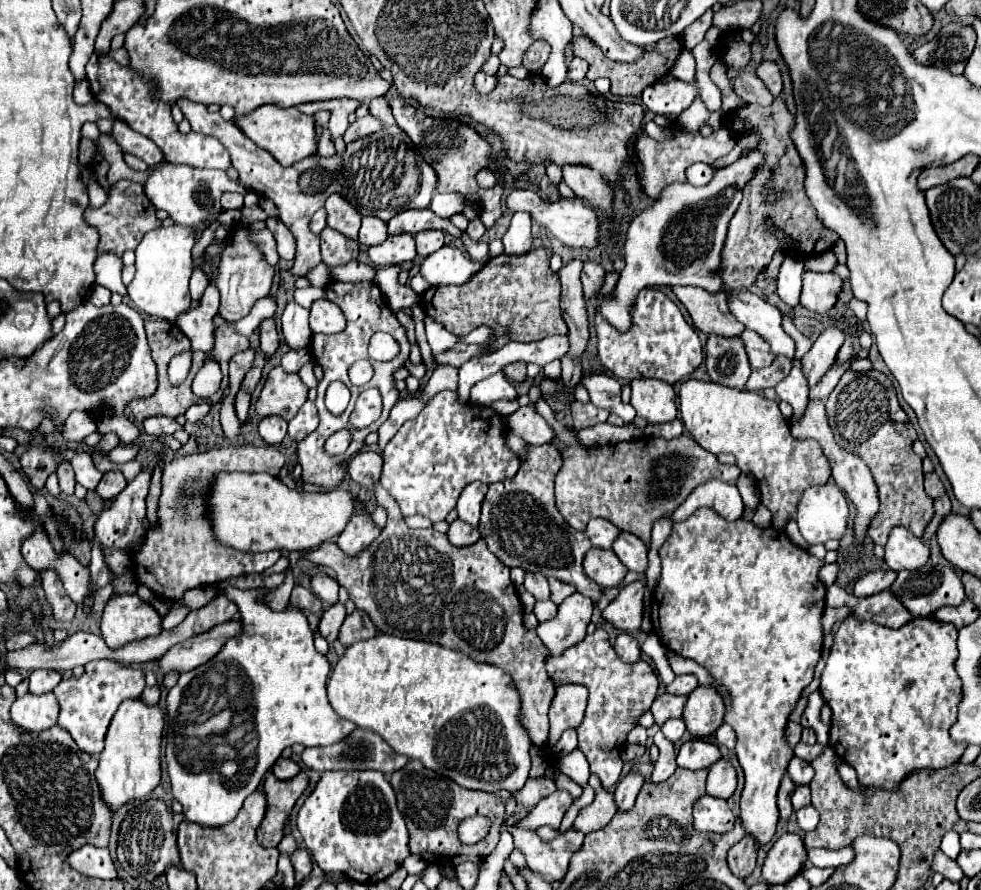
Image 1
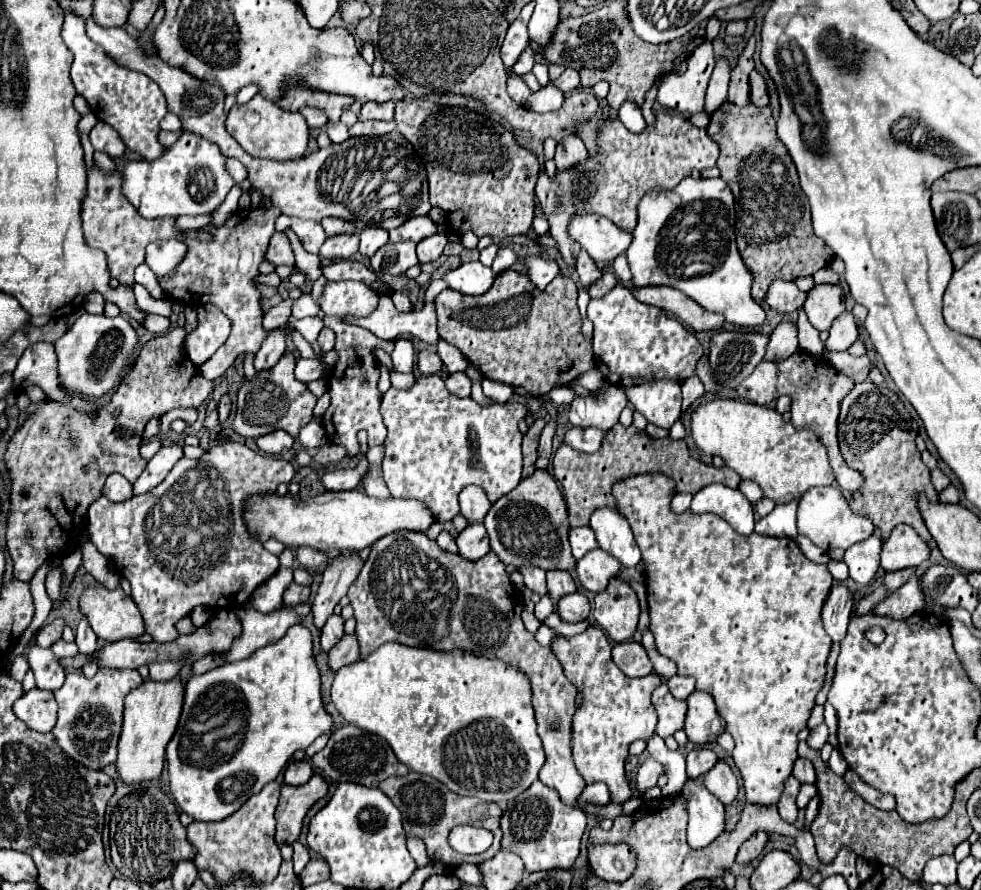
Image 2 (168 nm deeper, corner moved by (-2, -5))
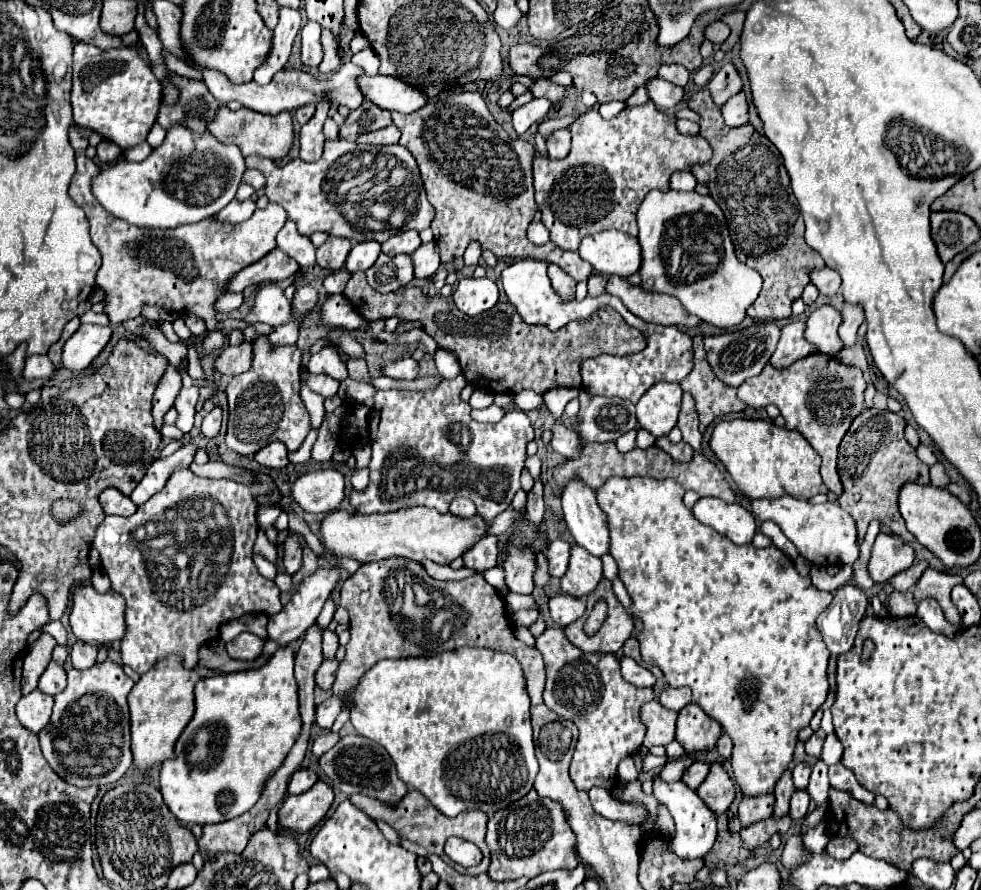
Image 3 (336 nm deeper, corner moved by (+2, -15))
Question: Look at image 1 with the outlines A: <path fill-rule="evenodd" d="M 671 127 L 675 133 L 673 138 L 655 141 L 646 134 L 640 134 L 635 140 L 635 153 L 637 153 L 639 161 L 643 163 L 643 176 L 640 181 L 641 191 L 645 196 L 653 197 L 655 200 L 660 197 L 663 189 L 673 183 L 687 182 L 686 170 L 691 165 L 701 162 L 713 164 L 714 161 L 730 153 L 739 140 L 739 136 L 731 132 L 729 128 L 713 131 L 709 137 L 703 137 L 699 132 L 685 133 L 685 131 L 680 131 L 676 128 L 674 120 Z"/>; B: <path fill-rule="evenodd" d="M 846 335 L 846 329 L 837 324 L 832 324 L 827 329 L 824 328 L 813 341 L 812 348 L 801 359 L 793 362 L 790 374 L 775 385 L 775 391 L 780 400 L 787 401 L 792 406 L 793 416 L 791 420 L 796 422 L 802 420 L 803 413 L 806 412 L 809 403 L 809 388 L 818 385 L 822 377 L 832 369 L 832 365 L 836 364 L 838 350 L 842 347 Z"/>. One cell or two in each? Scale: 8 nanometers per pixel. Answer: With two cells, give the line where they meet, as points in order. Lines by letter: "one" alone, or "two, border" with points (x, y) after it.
A: one
B: two, border (800, 359), (801, 373), (807, 382), (808, 388)

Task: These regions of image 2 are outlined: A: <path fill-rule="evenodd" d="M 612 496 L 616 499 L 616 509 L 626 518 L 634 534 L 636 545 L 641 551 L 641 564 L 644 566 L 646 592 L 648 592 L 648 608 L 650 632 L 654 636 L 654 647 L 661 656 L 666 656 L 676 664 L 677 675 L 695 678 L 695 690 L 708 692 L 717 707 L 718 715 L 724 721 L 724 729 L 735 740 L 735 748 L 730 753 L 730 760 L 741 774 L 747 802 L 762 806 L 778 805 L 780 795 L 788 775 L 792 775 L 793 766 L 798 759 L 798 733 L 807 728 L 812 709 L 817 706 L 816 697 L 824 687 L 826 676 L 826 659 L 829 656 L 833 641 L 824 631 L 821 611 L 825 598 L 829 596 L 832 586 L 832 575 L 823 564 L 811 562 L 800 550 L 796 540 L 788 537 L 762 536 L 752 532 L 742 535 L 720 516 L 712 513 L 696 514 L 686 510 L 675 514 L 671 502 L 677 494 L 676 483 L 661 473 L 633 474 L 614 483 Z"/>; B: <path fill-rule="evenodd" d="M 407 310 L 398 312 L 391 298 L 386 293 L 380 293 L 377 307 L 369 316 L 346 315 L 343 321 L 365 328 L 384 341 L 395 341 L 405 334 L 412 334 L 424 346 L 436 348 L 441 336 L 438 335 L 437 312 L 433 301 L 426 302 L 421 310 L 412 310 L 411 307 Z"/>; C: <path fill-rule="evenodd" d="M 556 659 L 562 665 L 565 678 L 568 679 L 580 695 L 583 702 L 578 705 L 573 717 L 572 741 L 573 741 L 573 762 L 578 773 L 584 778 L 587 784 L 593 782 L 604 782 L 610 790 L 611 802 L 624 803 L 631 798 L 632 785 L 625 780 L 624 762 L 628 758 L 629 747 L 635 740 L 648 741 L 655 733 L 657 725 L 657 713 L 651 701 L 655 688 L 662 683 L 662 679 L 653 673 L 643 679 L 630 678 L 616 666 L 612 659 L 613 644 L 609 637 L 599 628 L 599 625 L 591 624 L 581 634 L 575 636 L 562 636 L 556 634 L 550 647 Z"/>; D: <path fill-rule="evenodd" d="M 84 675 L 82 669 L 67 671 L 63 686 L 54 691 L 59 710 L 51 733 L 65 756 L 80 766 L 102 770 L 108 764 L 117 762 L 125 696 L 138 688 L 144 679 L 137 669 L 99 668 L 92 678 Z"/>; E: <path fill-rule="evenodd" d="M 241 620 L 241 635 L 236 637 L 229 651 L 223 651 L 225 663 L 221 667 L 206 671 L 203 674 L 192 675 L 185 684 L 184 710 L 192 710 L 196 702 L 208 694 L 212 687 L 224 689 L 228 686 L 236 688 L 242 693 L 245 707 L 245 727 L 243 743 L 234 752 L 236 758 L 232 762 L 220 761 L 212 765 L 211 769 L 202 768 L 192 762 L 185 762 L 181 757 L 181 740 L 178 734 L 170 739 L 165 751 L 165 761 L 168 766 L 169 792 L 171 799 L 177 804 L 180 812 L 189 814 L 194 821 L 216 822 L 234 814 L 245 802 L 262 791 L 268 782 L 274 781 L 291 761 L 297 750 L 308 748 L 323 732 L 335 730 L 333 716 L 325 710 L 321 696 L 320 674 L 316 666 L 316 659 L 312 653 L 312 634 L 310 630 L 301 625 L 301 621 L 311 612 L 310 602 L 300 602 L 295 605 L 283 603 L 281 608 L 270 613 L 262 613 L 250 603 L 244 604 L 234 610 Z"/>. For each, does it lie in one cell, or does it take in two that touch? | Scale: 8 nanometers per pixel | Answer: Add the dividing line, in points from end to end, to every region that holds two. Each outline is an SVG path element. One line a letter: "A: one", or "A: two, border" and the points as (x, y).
A: one
B: one
C: one
D: one
E: two, border (300, 625), (292, 625), (276, 641), (256, 649), (248, 657), (225, 663)

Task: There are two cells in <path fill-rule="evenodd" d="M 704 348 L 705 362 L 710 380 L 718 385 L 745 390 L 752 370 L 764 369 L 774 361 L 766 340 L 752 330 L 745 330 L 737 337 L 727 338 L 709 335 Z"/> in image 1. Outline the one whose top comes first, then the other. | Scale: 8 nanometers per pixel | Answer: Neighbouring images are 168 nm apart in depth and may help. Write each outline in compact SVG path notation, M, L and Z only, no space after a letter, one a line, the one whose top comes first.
M745 330L739 337L744 345L751 369L764 369L774 361L766 340L760 337L758 333L752 330Z
M709 335L707 340L704 352L710 380L718 385L745 390L753 369L740 337Z

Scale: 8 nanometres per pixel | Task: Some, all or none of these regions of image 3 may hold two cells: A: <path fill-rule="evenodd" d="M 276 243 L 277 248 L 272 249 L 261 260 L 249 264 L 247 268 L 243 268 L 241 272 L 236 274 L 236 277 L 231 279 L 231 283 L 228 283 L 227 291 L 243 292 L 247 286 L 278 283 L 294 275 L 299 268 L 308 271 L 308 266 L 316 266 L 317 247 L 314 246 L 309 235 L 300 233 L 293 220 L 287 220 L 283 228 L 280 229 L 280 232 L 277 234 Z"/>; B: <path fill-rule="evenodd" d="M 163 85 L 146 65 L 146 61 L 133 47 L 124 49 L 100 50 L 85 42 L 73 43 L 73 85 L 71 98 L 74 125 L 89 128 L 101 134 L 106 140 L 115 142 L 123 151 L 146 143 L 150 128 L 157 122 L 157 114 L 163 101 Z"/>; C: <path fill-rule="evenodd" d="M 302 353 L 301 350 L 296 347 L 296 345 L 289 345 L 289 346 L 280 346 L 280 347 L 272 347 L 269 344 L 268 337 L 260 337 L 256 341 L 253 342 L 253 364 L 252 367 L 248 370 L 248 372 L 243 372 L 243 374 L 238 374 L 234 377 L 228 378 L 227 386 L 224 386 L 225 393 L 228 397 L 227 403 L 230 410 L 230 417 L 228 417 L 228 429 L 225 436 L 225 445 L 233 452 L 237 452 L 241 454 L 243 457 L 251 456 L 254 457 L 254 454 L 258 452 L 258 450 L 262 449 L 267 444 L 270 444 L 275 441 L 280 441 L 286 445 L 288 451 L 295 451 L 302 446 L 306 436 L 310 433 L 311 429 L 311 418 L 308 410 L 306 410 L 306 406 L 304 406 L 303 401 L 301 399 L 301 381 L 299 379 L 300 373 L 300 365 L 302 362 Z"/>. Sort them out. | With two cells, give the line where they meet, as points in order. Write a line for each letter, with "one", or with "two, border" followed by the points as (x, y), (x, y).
A: two, border (277, 246), (289, 255), (301, 267)
B: one
C: one

